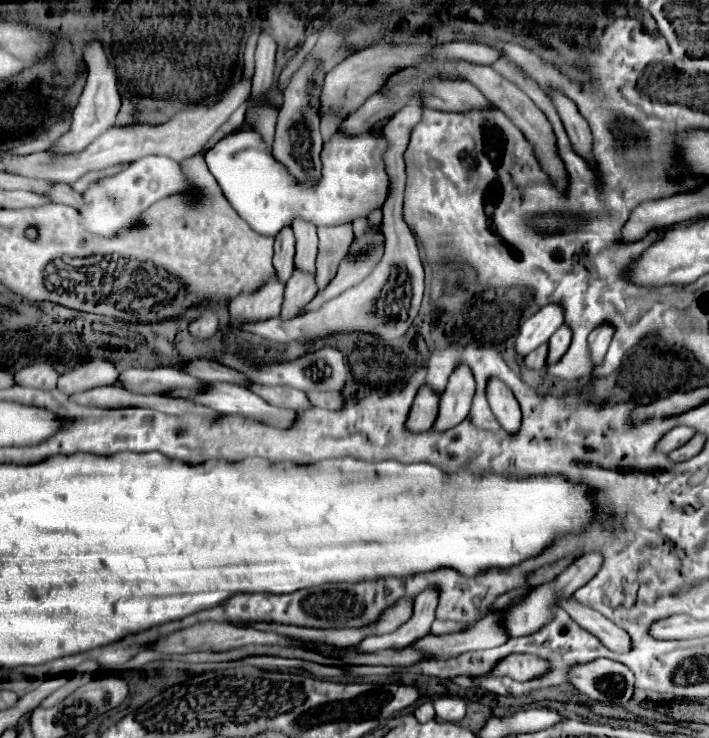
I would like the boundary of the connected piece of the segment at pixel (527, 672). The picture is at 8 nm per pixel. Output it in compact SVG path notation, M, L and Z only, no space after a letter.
M512 654L508 658L504 658L494 674L500 674L500 676L510 676L514 680L530 680L530 678L536 678L540 674L544 674L548 670L548 664L536 656L530 656L530 654Z

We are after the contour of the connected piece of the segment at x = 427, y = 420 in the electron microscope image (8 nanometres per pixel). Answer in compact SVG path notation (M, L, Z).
M428 386L420 388L406 420L408 432L424 432L434 424L434 418L438 414L438 400L440 396L434 394Z

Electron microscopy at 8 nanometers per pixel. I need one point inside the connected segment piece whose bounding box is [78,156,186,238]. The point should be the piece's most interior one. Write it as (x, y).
(115, 202)

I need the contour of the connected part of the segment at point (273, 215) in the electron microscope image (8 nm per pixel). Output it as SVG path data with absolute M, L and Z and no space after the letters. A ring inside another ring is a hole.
M238 130L234 134L222 138L212 150L206 152L206 164L208 164L208 170L212 172L212 176L216 178L218 186L222 188L224 198L234 208L234 212L244 222L248 222L248 226L254 232L260 232L260 236L272 236L274 238L280 232L280 228L292 226L292 222L298 218L314 224L316 228L318 226L340 226L340 224L352 224L356 218L366 218L370 212L380 210L388 198L388 192L390 192L390 176L386 174L386 166L384 166L386 148L388 148L388 138L380 130L366 130L360 134L346 134L346 132L336 130L330 136L330 140L324 142L324 148L320 152L322 176L316 184L310 184L310 186L294 180L290 176L288 168L284 168L280 162L276 162L272 152L270 152L270 146L264 144L264 138L254 130ZM368 200L374 202L368 208L344 206L344 202L368 202Z

